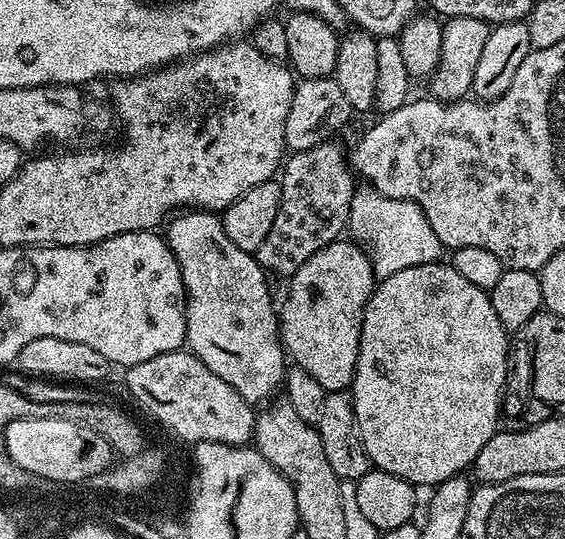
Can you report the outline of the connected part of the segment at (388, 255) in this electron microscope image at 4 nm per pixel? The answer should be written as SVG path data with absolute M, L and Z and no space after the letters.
M371 187L361 188L353 195L347 232L351 240L366 247L372 273L377 279L389 277L394 271L402 271L406 267L440 261L446 253L444 244L438 235L434 235L434 227L430 227L418 203L387 197Z

